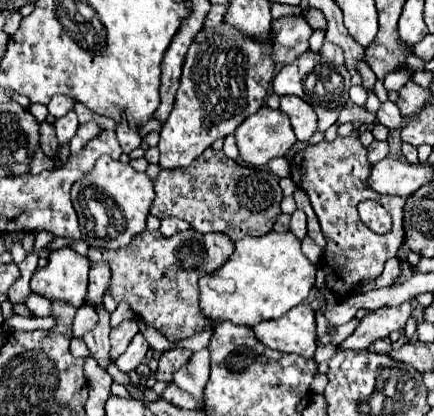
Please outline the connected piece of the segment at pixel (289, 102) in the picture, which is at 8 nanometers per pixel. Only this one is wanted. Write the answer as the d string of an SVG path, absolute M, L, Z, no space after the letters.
M282 97L280 111L284 111L290 117L298 141L308 141L316 133L316 113L300 97Z

